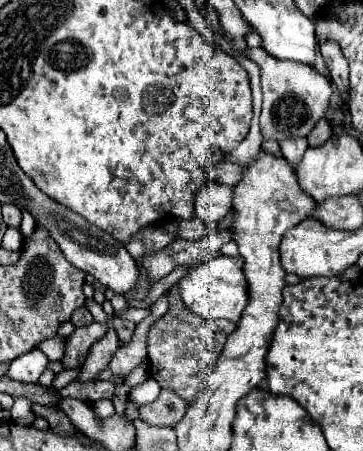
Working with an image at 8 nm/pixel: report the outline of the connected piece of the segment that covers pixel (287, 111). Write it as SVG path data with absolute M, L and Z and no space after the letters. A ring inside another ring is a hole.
M249 48L247 56L261 66L261 88L263 88L263 110L259 116L261 136L277 142L289 138L307 138L315 124L331 110L333 84L329 78L319 74L313 66L299 64L293 60L279 60L269 56L263 48Z

